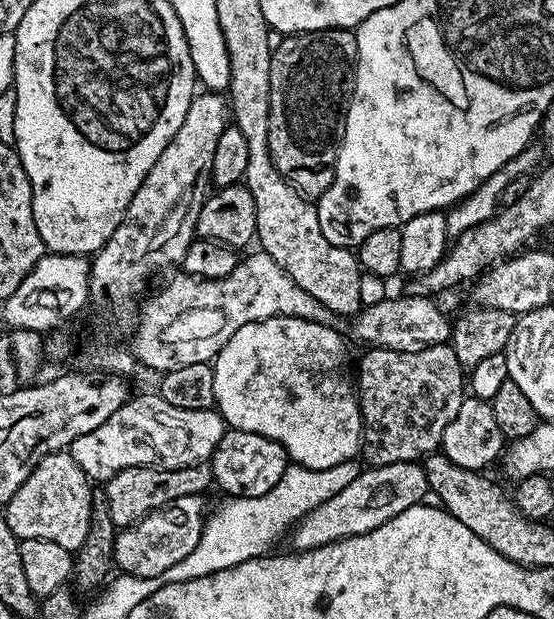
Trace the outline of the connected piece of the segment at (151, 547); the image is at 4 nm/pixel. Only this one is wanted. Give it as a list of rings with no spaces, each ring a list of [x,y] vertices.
[[[200,494],[179,496],[179,500],[171,500],[167,505],[143,516],[143,520],[118,529],[113,553],[116,569],[122,574],[150,578],[167,572],[167,568],[191,556],[203,536],[207,517],[205,500]]]

